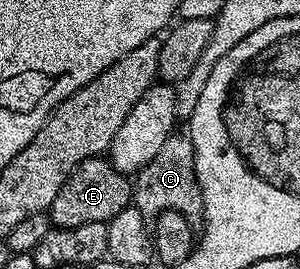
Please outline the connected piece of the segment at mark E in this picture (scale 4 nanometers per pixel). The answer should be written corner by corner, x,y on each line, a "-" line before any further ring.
100,155
85,159
85,163
80,165
75,172
69,175
69,179
65,179
65,183
61,187
61,191
57,191
53,203
49,210
49,216
52,226
56,229
64,229
65,227
81,227
84,223
101,223
109,222
113,219
113,215
121,215
121,211
125,211
133,201
133,181
128,174
122,173
113,165
106,156

